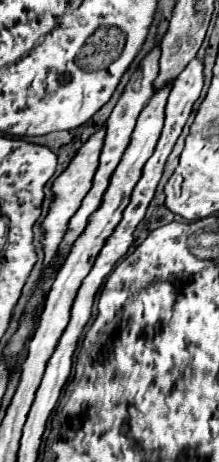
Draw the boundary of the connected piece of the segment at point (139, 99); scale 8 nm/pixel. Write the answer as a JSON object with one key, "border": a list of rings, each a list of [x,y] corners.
{"border":[[[159,46],[151,50],[151,54],[143,60],[139,72],[135,72],[129,80],[129,84],[125,86],[125,92],[121,96],[121,100],[117,102],[117,106],[113,108],[109,120],[107,120],[107,134],[105,134],[105,142],[103,142],[103,150],[101,150],[101,158],[99,158],[99,170],[93,178],[93,188],[89,190],[89,194],[85,196],[81,208],[75,212],[75,216],[69,220],[71,226],[71,234],[67,234],[67,238],[63,238],[63,250],[71,252],[71,242],[75,242],[75,238],[79,238],[79,234],[83,232],[83,226],[87,226],[87,218],[91,216],[91,210],[95,210],[95,206],[99,206],[99,198],[103,198],[103,190],[107,190],[107,182],[115,170],[115,166],[119,164],[119,158],[123,156],[123,150],[127,148],[127,142],[131,138],[131,130],[135,128],[137,116],[143,110],[143,106],[149,102],[151,94],[151,82],[155,80],[155,74],[159,72]]]}

